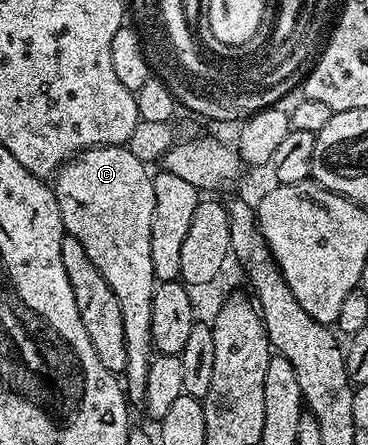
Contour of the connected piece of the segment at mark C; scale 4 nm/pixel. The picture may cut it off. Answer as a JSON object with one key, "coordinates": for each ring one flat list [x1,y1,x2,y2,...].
{"coordinates":[[95,145,66,161,55,174,59,215,63,219,66,234,83,243,87,259,99,267,99,275,107,279,107,287,111,287,111,291,115,291,115,299,119,299,119,308,123,311,123,339,127,339,123,388,128,400,133,403,144,402,149,362,155,356,151,339,151,303,155,288,151,267,151,219,155,215,155,187,150,170,145,169,148,169,146,162,135,159,125,145]]}

